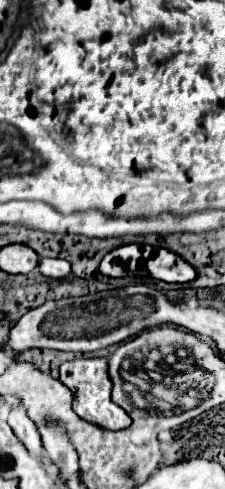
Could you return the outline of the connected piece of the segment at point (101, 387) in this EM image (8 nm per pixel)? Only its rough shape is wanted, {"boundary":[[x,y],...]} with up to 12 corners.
{"boundary":[[107,358],[61,364],[59,380],[73,392],[73,410],[107,430],[131,418],[111,402]]}

